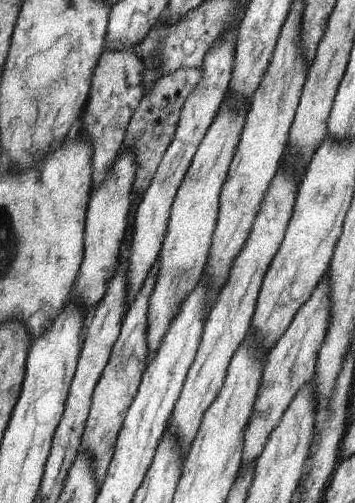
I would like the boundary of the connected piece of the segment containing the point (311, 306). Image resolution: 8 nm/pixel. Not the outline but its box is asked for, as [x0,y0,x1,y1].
[242,272,330,466]

